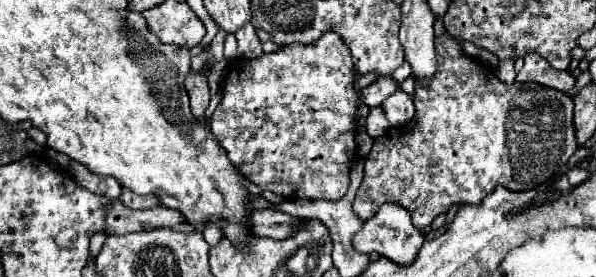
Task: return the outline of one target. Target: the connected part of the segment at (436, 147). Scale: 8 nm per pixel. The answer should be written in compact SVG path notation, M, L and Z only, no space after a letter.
M442 33L440 37L436 37L436 53L438 53L438 69L432 77L428 77L428 85L424 85L424 81L416 81L416 91L414 91L414 107L416 107L416 115L414 115L414 121L410 121L406 125L406 131L401 129L390 129L374 139L374 147L372 151L368 153L366 157L366 167L364 167L364 181L356 193L356 199L354 199L354 213L366 221L370 219L378 207L382 203L396 203L396 205L402 205L404 209L408 209L412 213L412 221L418 229L426 227L432 223L432 219L440 213L446 213L450 205L458 203L458 205L464 205L464 203L480 203L490 191L494 191L494 187L502 185L502 187L508 187L512 191L526 191L526 189L532 189L544 181L548 181L552 175L556 175L570 159L570 155L578 149L576 145L576 131L572 129L572 117L574 117L574 99L562 91L556 91L556 89L550 89L550 87L544 87L540 83L502 83L500 79L490 79L488 77L488 71L486 71L486 65L482 65L480 61L468 57L462 49L462 43L456 41L454 37L450 37L448 33Z

